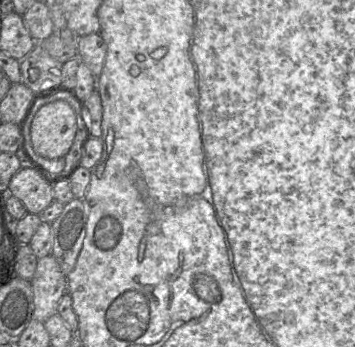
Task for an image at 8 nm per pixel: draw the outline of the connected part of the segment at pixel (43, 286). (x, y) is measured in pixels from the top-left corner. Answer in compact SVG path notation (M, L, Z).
M52 254L38 258L31 286L33 317L44 323L58 313L60 299L67 292L67 276L63 274Z

